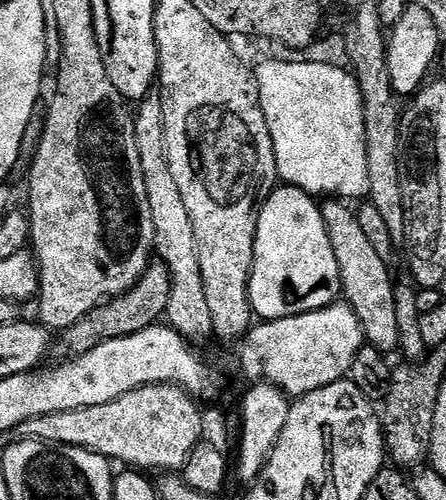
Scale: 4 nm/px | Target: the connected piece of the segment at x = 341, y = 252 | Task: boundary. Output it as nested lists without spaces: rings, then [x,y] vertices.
[[[327,198],[322,201],[321,207],[325,230],[329,234],[329,246],[333,246],[333,258],[337,258],[342,299],[357,314],[363,327],[364,341],[378,352],[394,353],[399,347],[396,281],[391,280],[388,261],[377,254],[377,249],[362,232],[356,209],[350,203],[338,198]]]

